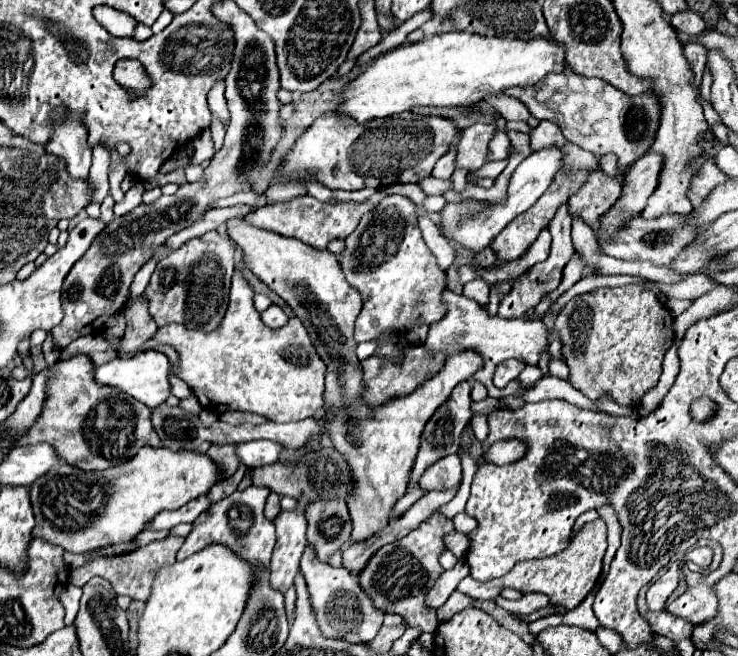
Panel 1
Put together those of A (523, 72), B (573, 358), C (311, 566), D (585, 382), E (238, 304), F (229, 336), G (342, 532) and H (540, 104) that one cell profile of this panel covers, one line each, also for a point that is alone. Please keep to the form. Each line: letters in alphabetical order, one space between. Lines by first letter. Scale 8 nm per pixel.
A
B D
C
E F
G
H

